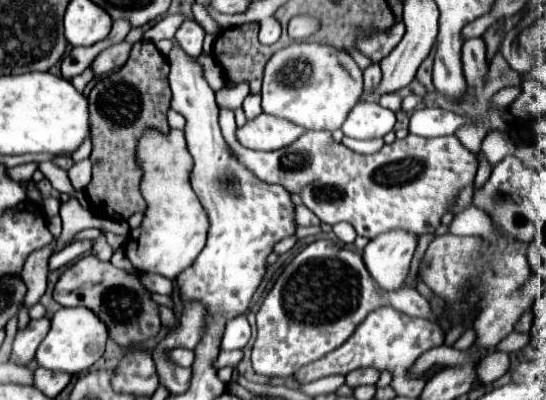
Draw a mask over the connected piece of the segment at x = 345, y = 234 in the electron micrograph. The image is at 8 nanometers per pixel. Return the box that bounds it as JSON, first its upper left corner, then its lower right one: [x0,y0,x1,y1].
[334,222,356,244]

